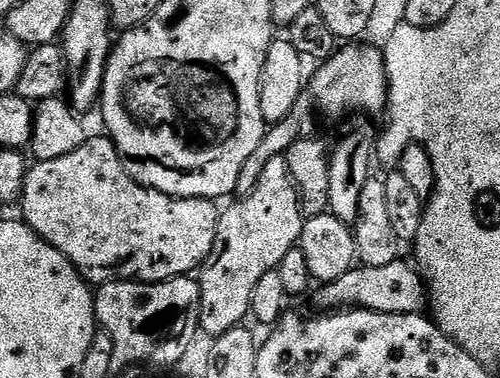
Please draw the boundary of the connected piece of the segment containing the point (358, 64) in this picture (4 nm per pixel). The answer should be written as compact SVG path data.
M346 44L321 63L322 66L308 82L308 98L322 114L330 118L342 118L363 110L366 114L378 114L387 109L388 91L386 89L386 60L381 49L374 46Z

